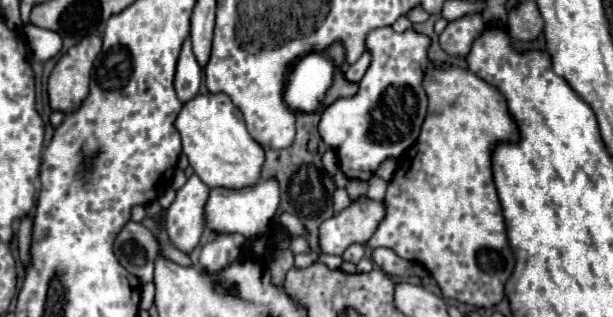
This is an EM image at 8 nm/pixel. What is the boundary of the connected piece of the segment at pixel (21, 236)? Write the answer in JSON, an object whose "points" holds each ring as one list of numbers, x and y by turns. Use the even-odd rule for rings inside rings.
{"points":[[24,218,18,228,18,250,20,250,20,260,24,268,28,268,32,262,30,244,32,244,32,218]]}

